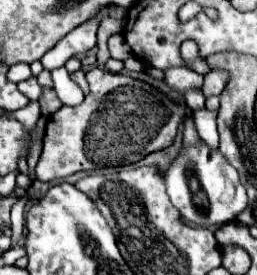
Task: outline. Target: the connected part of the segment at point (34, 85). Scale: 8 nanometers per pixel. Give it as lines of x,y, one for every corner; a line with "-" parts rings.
30,78
30,80
26,80
26,82
20,82
20,84
18,84
18,90
20,90
22,94
26,94
32,102
38,102
40,96
42,96
42,86
36,82
36,78

